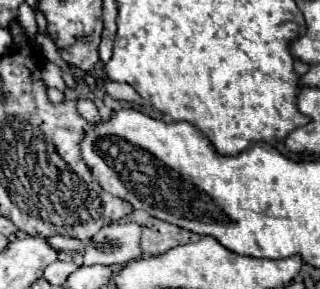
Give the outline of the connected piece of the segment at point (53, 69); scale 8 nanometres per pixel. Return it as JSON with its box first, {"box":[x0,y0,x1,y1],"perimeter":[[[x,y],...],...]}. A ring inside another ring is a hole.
{"box":[43,63,65,91],"perimeter":[[[47,63],[43,67],[43,81],[47,87],[55,87],[59,91],[65,91],[65,81],[61,77],[61,69],[55,63]]]}

